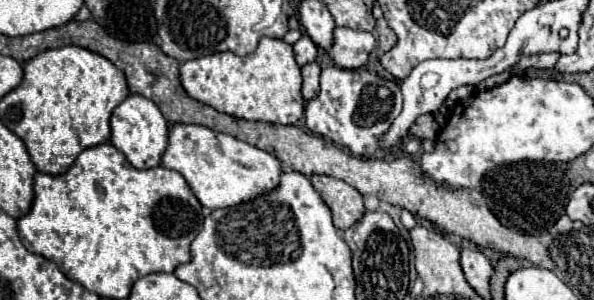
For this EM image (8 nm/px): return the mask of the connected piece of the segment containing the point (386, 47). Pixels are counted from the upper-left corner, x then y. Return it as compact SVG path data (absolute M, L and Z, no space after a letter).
M378 19L374 35L376 35L376 43L378 43L378 47L376 47L378 49L378 55L390 51L396 45L396 33L388 27L386 19Z

